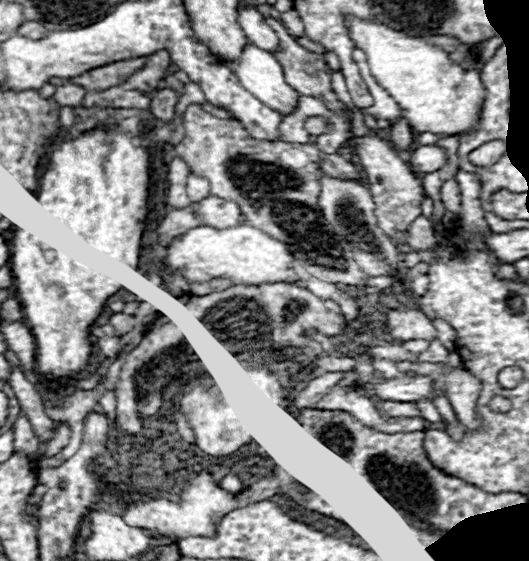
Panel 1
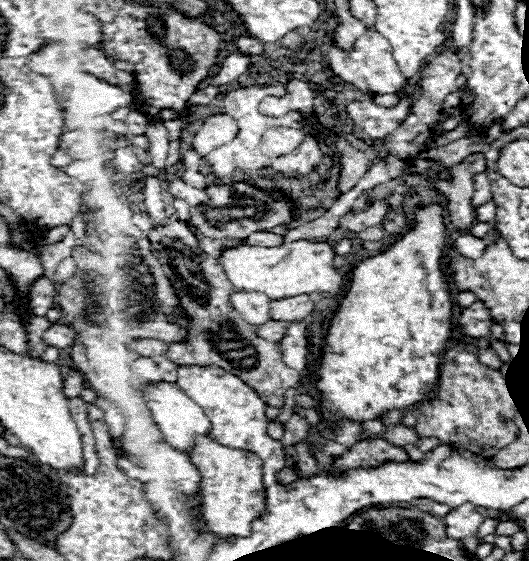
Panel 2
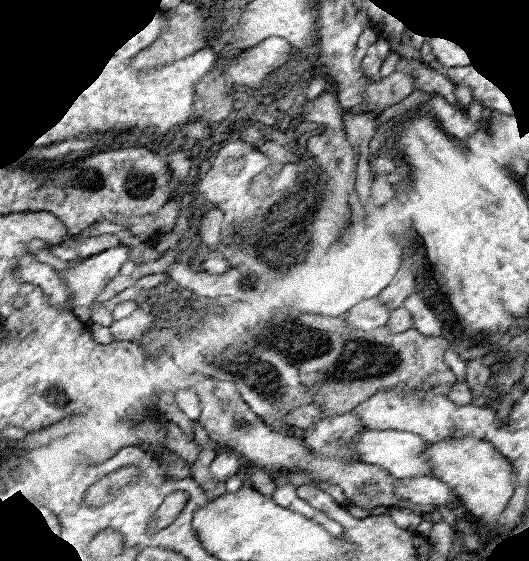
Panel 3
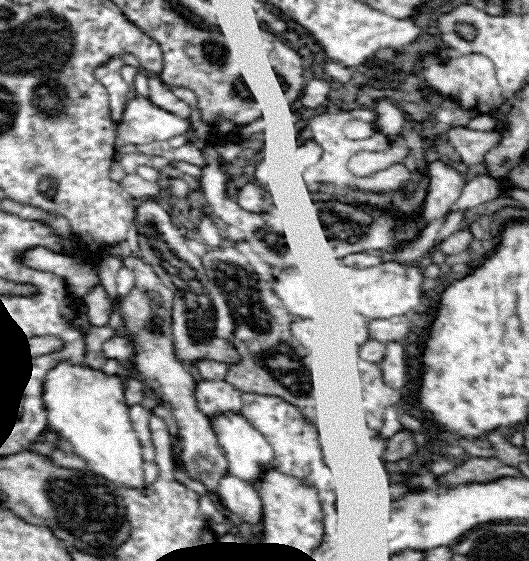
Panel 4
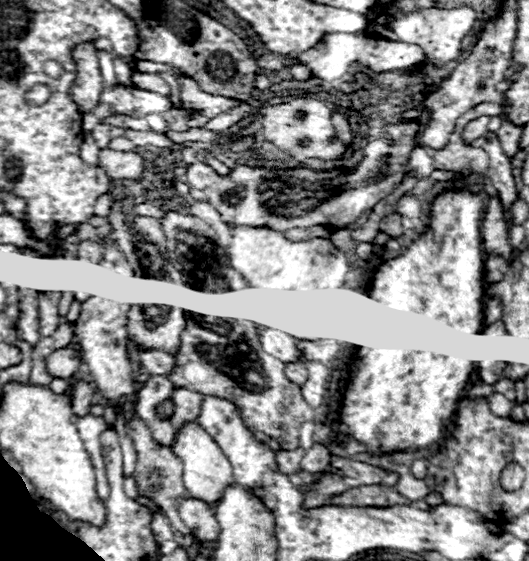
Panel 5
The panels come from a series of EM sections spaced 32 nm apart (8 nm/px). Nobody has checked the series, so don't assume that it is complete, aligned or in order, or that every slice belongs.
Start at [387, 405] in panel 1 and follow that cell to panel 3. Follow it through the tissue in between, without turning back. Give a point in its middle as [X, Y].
[86, 247]

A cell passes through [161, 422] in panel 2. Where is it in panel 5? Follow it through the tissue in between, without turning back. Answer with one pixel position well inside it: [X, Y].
[206, 471]

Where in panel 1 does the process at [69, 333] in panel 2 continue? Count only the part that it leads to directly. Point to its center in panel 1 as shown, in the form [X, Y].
[426, 158]

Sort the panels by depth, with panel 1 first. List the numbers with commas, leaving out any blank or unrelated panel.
1, 5, 3, 4, 2

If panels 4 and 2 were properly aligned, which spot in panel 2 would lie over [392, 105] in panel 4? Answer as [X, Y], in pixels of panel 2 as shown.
[304, 82]

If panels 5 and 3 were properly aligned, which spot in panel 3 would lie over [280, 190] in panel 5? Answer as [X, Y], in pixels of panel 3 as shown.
[276, 242]

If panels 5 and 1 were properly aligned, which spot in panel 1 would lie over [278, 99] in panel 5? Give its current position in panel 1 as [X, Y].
[250, 448]

